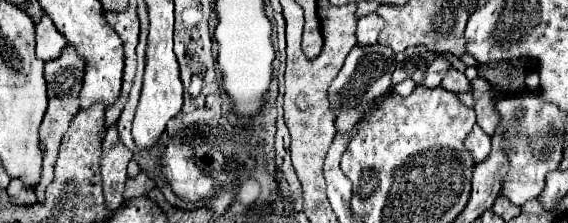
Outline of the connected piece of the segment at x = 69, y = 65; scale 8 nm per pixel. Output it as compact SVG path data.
M65 46L65 50L61 52L59 58L45 62L45 80L47 80L47 96L49 96L49 108L45 112L45 118L41 122L41 152L43 152L43 170L41 170L41 180L35 186L35 194L37 194L37 202L45 200L45 188L53 182L53 166L59 154L59 146L61 146L61 138L69 128L69 122L73 120L73 116L79 110L79 90L83 86L83 76L85 76L85 60L77 54L75 48Z

